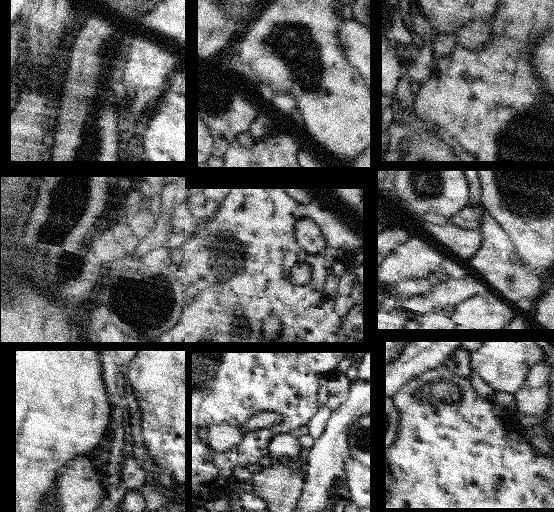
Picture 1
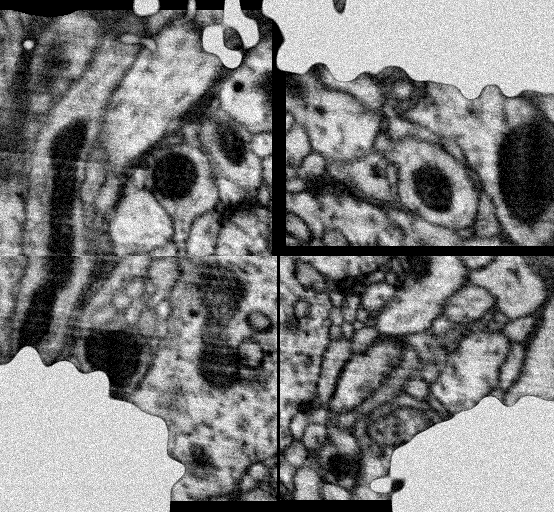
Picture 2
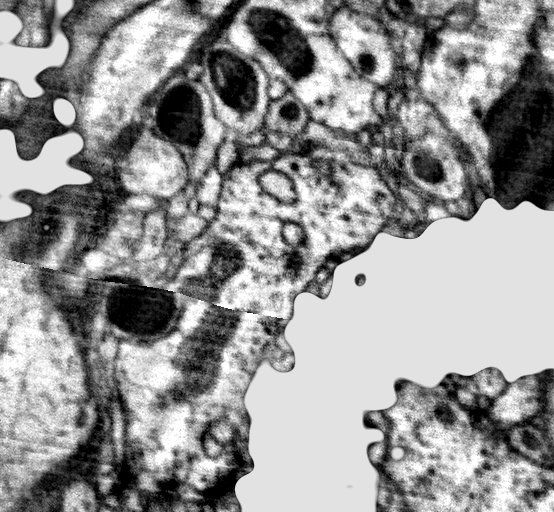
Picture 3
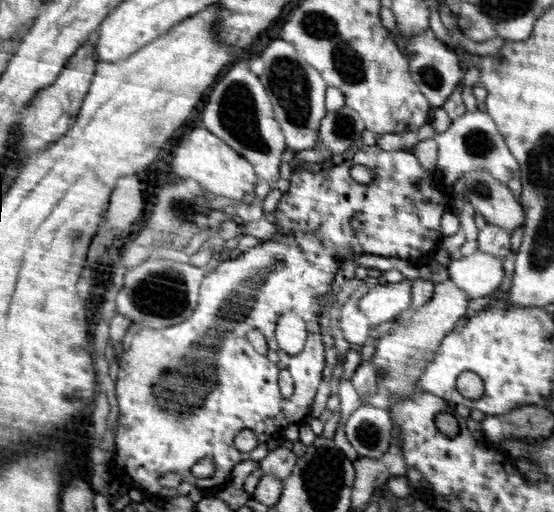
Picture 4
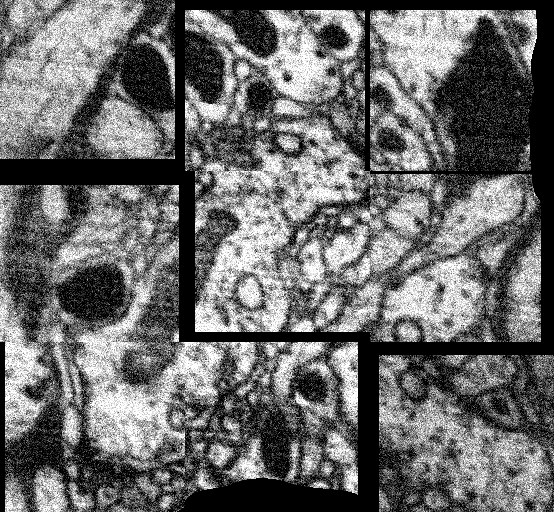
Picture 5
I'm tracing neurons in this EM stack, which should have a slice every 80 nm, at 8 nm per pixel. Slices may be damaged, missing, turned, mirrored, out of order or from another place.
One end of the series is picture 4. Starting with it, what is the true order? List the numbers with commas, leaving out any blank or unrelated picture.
4, 5, 3, 1, 2

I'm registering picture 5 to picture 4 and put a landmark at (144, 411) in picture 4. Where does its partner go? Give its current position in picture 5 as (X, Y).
(106, 395)

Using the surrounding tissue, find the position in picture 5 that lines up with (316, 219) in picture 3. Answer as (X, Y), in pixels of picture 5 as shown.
(303, 176)

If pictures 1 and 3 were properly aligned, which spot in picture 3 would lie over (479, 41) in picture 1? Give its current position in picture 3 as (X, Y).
(466, 22)

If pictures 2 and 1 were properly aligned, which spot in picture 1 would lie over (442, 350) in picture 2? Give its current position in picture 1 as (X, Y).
(447, 306)

